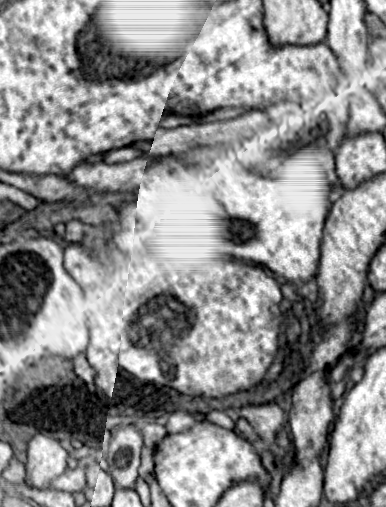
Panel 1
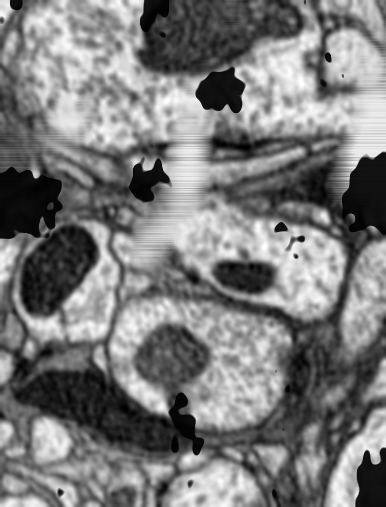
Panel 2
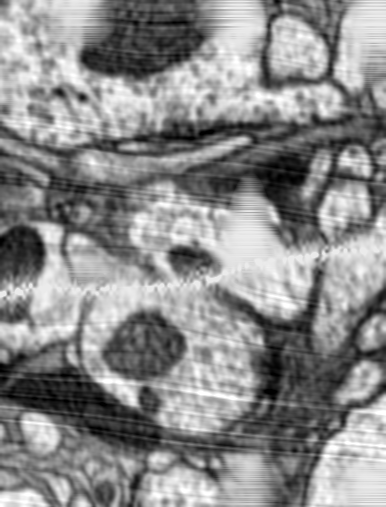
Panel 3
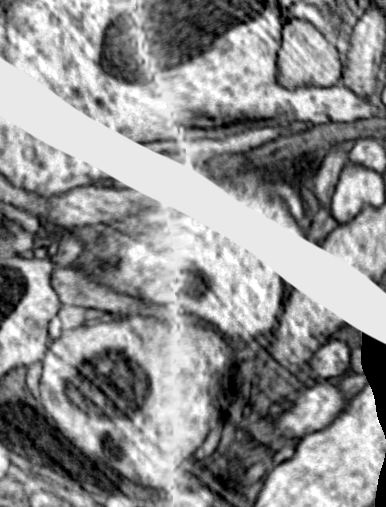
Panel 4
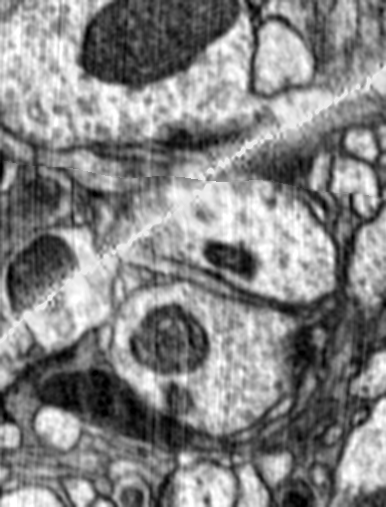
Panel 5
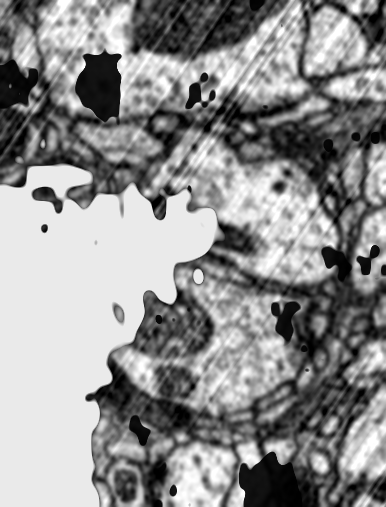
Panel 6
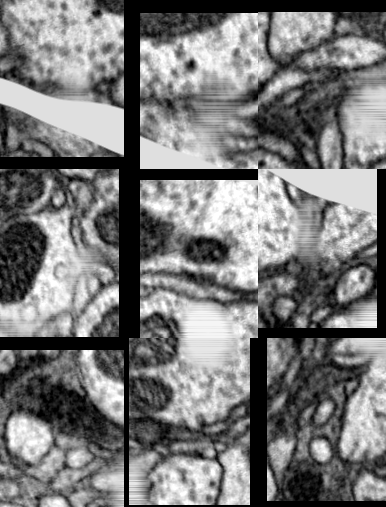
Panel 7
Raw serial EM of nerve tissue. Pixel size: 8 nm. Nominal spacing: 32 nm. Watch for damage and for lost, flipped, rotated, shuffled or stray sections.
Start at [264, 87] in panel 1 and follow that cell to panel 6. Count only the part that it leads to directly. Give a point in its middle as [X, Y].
[213, 25]

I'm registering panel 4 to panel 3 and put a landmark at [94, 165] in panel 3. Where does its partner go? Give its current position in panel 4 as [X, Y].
[87, 206]

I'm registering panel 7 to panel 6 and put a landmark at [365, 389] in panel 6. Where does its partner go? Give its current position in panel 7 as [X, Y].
[355, 366]

